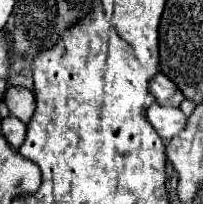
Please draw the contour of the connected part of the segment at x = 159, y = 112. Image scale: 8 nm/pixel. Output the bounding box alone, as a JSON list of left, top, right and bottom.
[146,103,186,141]

